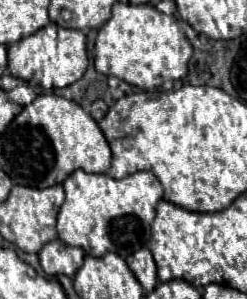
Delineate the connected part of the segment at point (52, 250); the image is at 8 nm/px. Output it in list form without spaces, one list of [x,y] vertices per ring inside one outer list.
[[[59,238],[53,242],[47,242],[39,252],[41,268],[45,270],[45,274],[49,274],[49,276],[65,274],[69,278],[73,278],[75,272],[79,270],[79,266],[83,264],[83,256],[85,256],[85,252],[81,248],[69,246],[65,242],[61,242]]]

